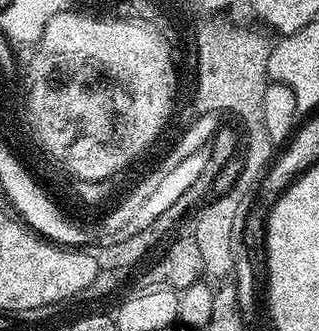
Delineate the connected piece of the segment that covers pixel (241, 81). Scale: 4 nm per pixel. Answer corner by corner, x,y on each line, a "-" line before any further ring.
212,18
209,24
204,24
200,28
200,33
196,36
196,90
194,96
200,103
200,109
205,113
214,110
231,112
237,121
244,123
244,128
248,131
248,149
243,149
244,165
240,168
240,173
234,176
230,186
229,195
220,200
219,204
213,201
207,203
207,212
201,217
199,232
200,251
203,253
203,275
211,280
213,276
233,275
236,266
238,248
238,230
243,229
244,219
250,210
250,206
256,203
257,192
263,182
264,173
268,171
268,166
274,159
274,145
270,134
266,134
266,122
262,122
262,94
266,94
266,86
270,83
268,78
268,53
270,51
270,40
263,36
263,31
255,32
252,28
231,28
224,20

